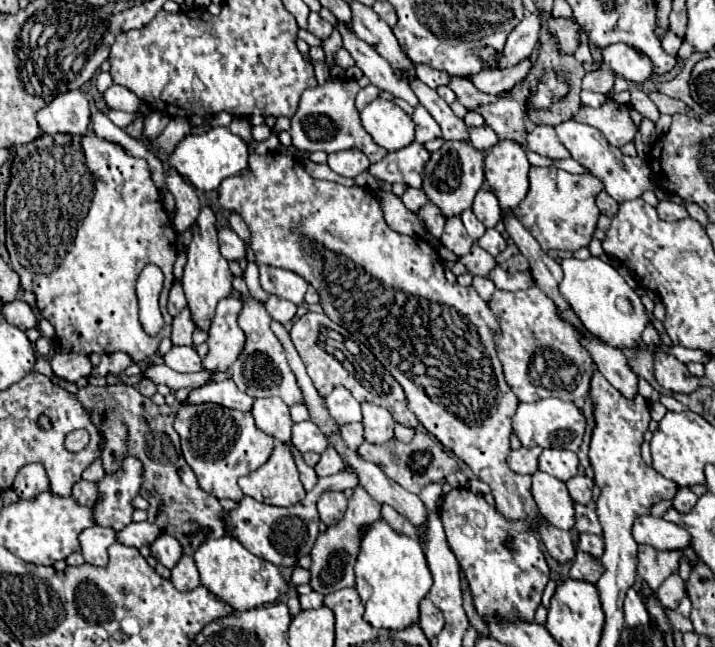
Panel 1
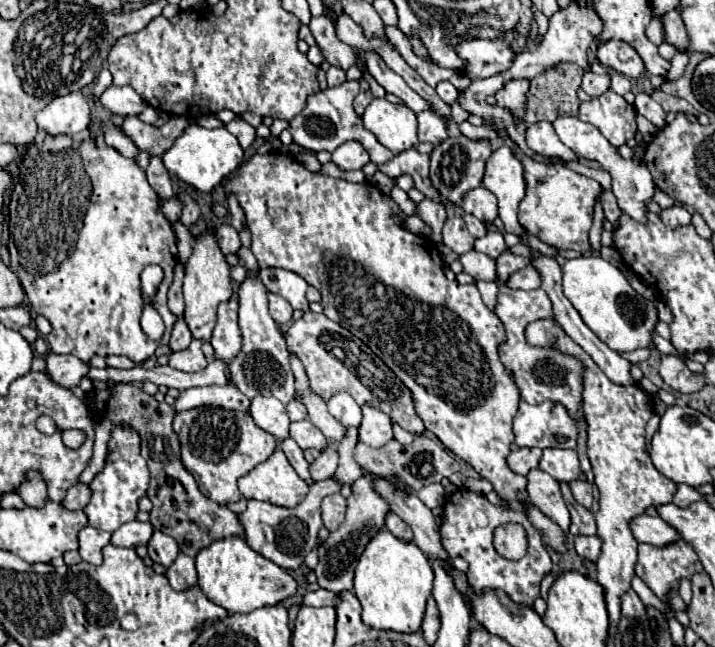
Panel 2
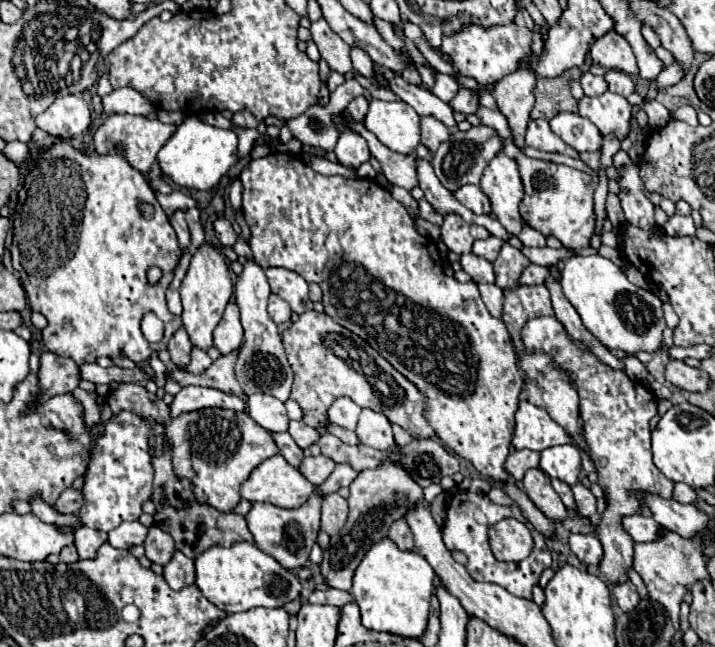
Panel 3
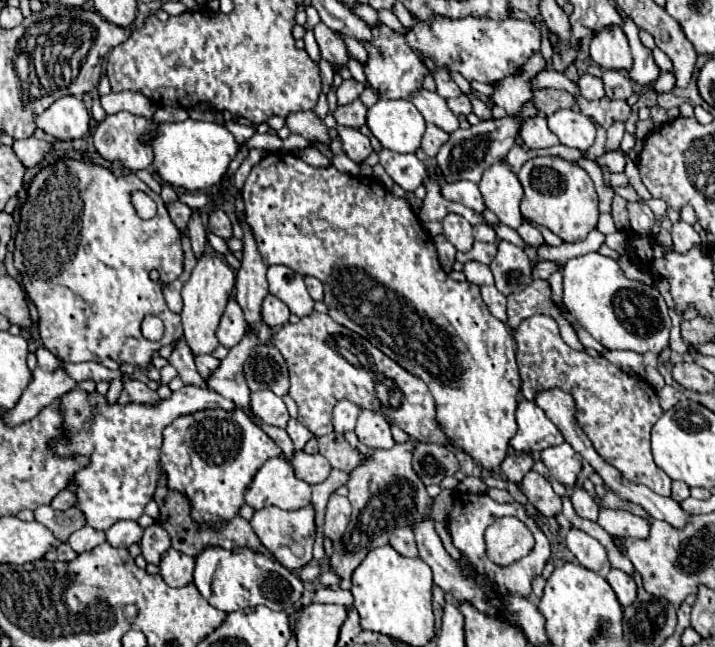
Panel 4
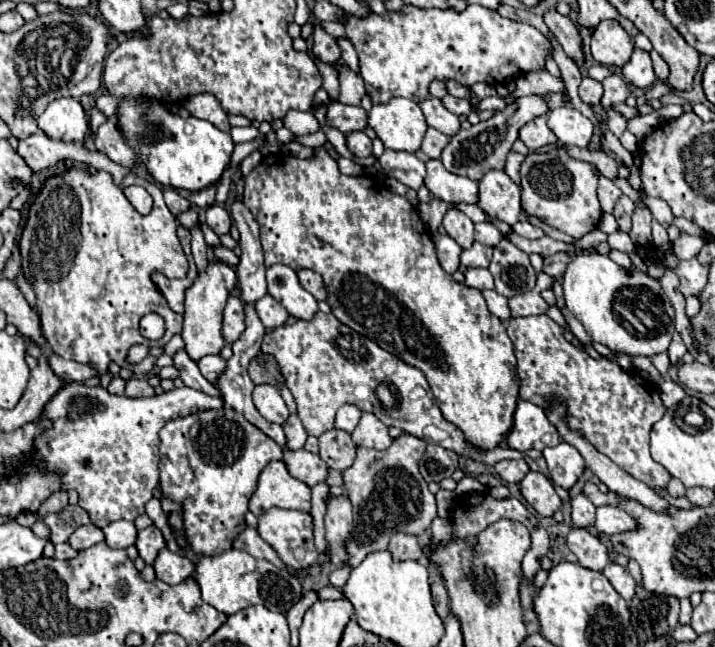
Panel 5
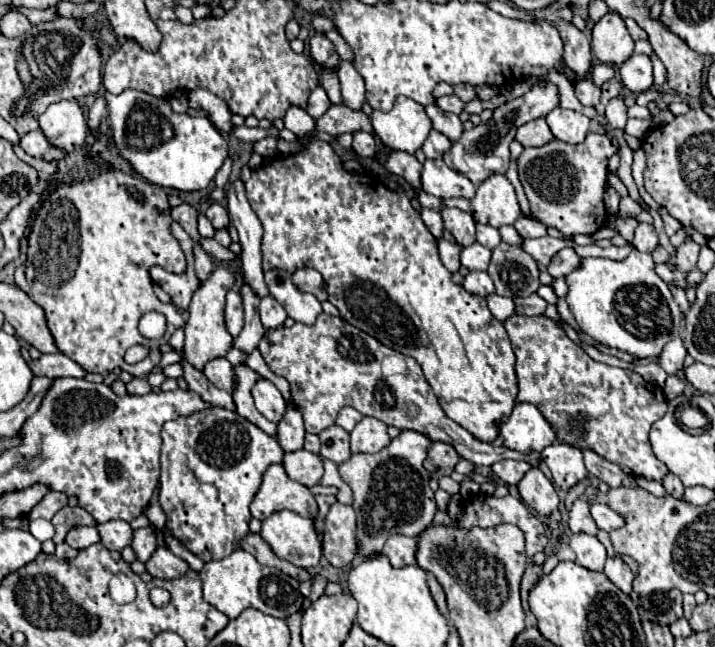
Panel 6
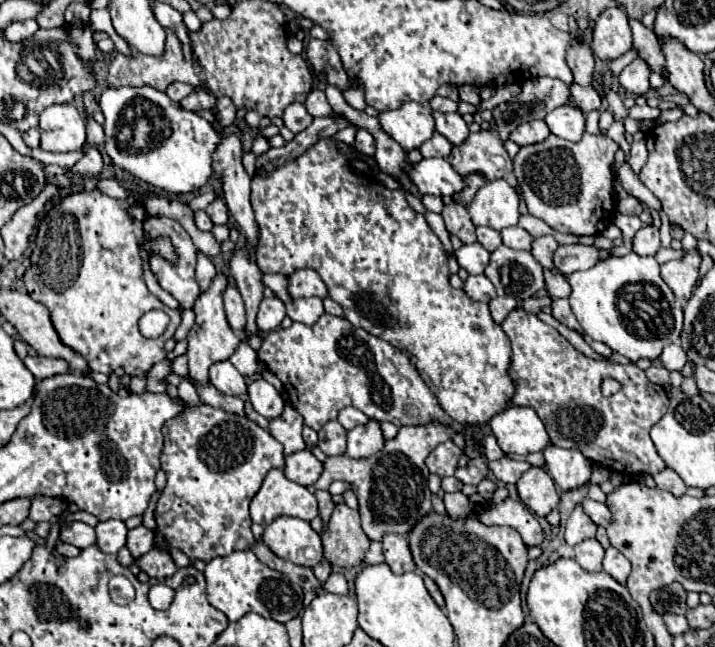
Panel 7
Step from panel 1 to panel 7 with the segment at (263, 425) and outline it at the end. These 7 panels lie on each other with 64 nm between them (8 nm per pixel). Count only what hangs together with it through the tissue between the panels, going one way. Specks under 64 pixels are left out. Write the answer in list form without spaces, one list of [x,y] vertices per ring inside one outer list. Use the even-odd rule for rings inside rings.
[[[264,378],[252,380],[252,384],[248,384],[248,400],[256,408],[256,412],[268,420],[278,418],[284,408],[284,400],[278,390]]]

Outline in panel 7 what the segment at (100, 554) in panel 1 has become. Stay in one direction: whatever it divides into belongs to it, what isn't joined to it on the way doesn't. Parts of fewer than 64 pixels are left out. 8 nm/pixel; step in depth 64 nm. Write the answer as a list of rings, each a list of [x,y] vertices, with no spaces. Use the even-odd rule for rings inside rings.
[[[68,522],[60,530],[60,540],[84,550],[96,542],[96,534],[94,534],[94,528],[90,528],[84,522]]]

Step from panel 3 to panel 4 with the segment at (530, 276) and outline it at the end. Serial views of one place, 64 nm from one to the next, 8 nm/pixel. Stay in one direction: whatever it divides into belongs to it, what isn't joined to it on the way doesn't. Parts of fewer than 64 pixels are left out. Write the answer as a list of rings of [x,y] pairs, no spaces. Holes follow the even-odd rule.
[[[544,260],[544,262],[540,262],[534,270],[532,270],[532,276],[534,278],[550,278],[550,274],[552,272],[556,272],[558,270],[558,264],[556,262],[548,262],[548,260]]]

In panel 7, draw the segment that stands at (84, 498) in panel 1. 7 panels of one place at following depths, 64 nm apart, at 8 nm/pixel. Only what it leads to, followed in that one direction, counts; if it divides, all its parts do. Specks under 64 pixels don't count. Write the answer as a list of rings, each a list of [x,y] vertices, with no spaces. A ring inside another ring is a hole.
[[[38,496],[38,498],[32,498],[28,518],[34,520],[34,522],[48,522],[50,518],[58,516],[58,514],[64,512],[64,510],[66,510],[66,502],[64,502],[64,500]]]

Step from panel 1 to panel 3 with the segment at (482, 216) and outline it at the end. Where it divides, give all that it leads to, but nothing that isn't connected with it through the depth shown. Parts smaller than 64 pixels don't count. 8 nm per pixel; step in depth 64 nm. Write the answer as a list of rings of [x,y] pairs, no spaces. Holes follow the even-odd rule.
[[[464,184],[464,188],[458,188],[456,192],[452,192],[452,196],[462,202],[466,208],[470,208],[474,214],[490,214],[490,200],[488,196],[480,190],[480,186],[474,184]]]

